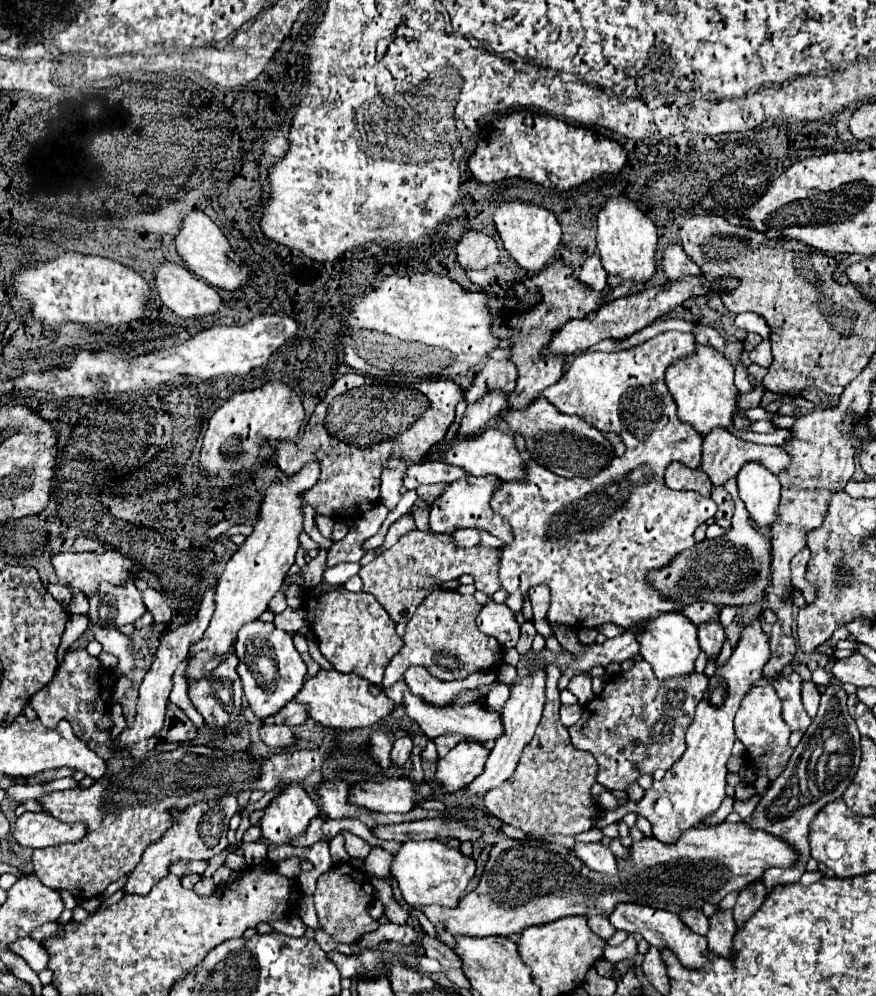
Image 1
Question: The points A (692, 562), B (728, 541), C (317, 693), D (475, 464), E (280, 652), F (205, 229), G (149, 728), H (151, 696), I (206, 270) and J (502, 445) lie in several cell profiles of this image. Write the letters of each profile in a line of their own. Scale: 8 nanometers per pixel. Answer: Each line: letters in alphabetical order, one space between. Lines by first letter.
A B
C
D J
E
F I
G H

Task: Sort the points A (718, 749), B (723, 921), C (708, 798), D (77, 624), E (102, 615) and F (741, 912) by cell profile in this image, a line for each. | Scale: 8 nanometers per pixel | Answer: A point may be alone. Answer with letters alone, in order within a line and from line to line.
A C
B
D
E
F

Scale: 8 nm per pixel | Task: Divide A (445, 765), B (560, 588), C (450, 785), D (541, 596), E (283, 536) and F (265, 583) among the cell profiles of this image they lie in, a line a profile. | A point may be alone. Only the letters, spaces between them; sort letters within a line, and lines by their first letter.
A C
B
D
E F

